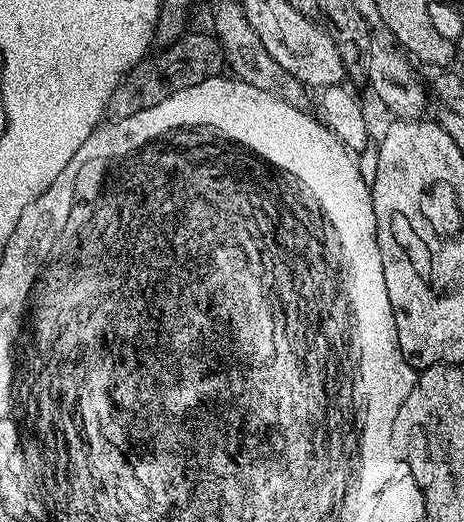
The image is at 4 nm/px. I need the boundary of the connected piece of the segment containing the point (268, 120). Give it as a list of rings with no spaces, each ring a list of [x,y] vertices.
[[[225,78],[199,81],[199,85],[171,93],[166,99],[144,107],[135,113],[135,117],[102,122],[91,137],[83,141],[79,153],[67,161],[67,169],[63,169],[52,185],[27,208],[23,217],[19,217],[19,222],[53,223],[53,219],[61,215],[61,207],[69,207],[69,199],[73,199],[73,175],[77,175],[77,167],[85,163],[88,155],[121,155],[121,151],[137,147],[141,139],[149,139],[149,135],[157,135],[157,131],[165,131],[165,127],[173,127],[173,123],[213,123],[213,127],[221,127],[221,131],[245,139],[249,147],[257,147],[257,151],[269,155],[273,163],[297,171],[297,175],[309,183],[317,199],[325,203],[325,211],[329,211],[329,219],[333,219],[333,227],[337,227],[337,235],[341,235],[341,243],[345,243],[345,255],[353,255],[353,249],[359,243],[371,243],[371,229],[367,229],[367,223],[375,221],[373,192],[366,176],[364,179],[360,169],[353,164],[354,156],[345,150],[333,132],[320,118],[312,119],[308,110],[292,107],[237,78]]]

